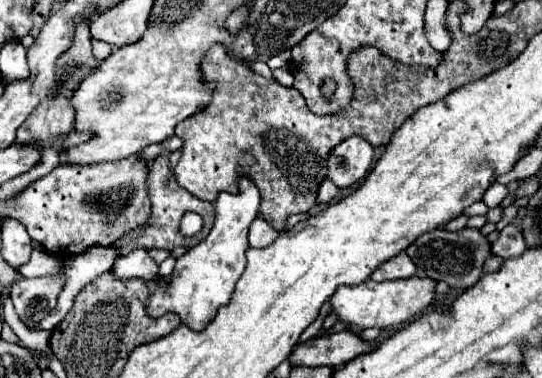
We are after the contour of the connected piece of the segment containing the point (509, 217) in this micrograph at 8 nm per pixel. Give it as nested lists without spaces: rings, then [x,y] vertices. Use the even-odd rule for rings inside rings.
[[[515,203],[507,208],[505,208],[503,210],[502,219],[496,224],[496,230],[502,231],[502,229],[506,225],[510,224],[512,222],[512,220],[517,216],[517,212],[518,212],[519,208],[521,208],[521,207],[517,207],[515,205]]]

